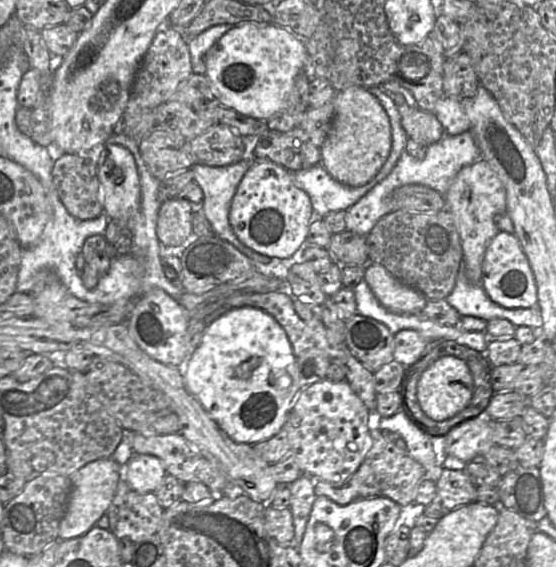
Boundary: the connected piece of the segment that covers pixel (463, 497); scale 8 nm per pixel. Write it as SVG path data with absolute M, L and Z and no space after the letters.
M444 468L436 483L437 499L448 510L476 502L476 489L464 470Z

